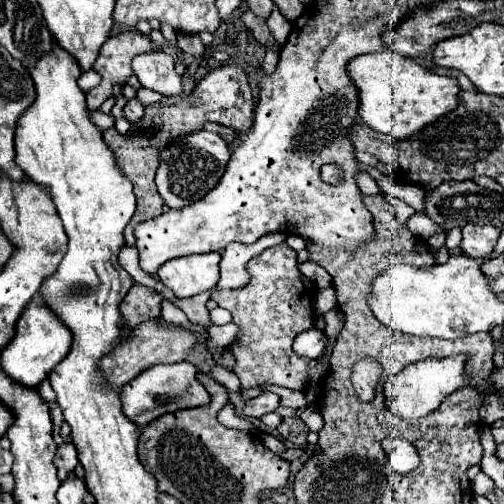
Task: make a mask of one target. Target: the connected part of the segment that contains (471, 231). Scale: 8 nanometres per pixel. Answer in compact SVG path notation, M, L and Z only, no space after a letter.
M466 224L462 228L462 254L470 258L484 258L488 256L498 240L500 230L494 228L492 224L488 226L478 226L478 224Z

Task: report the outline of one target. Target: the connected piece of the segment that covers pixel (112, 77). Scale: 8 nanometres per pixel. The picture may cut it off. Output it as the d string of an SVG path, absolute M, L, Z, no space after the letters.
M124 32L108 38L100 48L100 56L94 62L94 70L102 76L102 82L86 92L86 102L90 110L98 110L100 104L112 96L114 84L126 84L132 72L132 58L138 54L152 52L152 42L140 32Z

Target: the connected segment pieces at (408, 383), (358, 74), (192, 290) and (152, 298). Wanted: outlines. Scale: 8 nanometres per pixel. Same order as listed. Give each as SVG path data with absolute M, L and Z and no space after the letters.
M448 356L448 358L424 358L406 366L402 372L394 374L386 384L388 410L402 420L420 420L428 416L432 410L440 406L444 396L468 384L464 376L464 362L466 356Z
M396 50L356 56L350 62L348 72L360 90L360 118L372 130L388 134L394 140L408 140L458 106L460 88L456 78L434 74L412 58L396 54Z
M192 254L190 258L168 260L158 276L166 288L170 288L178 298L192 298L204 290L212 290L218 282L218 262L220 254Z
M134 284L132 290L126 294L124 302L120 304L120 310L124 310L124 318L128 318L128 326L136 326L148 318L160 316L164 296L148 286Z

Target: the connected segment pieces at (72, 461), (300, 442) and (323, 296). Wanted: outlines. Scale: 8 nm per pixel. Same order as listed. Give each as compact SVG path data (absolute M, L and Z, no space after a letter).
M66 442L58 448L56 466L58 466L58 480L60 482L64 482L64 478L70 472L74 472L74 468L78 466L78 452L76 452L76 446L72 442Z
M296 416L296 418L284 418L282 424L278 426L278 432L282 434L282 438L286 442L304 448L306 446L306 436L308 436L310 428Z
M334 288L320 289L315 299L315 313L326 313L336 307L336 294Z

